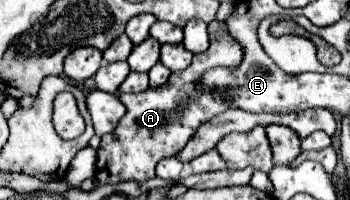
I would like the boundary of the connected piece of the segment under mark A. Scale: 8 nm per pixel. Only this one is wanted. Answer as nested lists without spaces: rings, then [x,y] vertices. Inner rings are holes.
[[[219,20],[209,24],[209,40],[211,46],[205,50],[205,54],[193,56],[191,66],[181,72],[173,72],[167,84],[149,88],[141,94],[119,94],[119,100],[127,106],[127,114],[119,120],[113,132],[101,138],[95,172],[97,184],[119,184],[125,180],[141,182],[155,178],[155,166],[159,160],[177,156],[177,152],[185,148],[201,124],[231,108],[229,100],[225,100],[221,92],[213,92],[213,88],[201,88],[201,76],[205,70],[215,66],[237,68],[243,56],[241,44],[237,44],[237,40],[225,32],[225,22]]]

